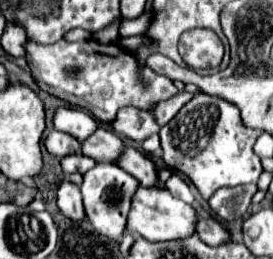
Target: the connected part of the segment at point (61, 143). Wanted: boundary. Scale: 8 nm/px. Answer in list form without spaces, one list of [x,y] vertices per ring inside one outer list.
[[[52,130],[48,132],[46,140],[44,140],[44,146],[50,154],[62,158],[62,156],[68,156],[68,154],[74,154],[74,152],[80,152],[80,142],[66,134],[66,132],[58,132],[58,130]]]

